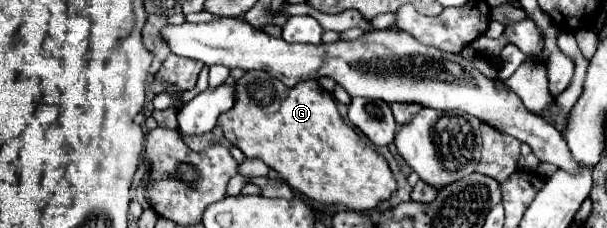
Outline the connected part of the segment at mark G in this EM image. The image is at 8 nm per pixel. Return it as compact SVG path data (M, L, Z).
M247 71L235 87L235 107L219 117L219 125L223 127L225 139L231 145L239 147L245 157L257 157L267 167L275 169L279 177L293 189L323 205L343 205L349 211L369 211L381 201L387 201L397 191L397 181L385 157L379 155L373 147L369 147L365 139L341 119L335 99L331 97L331 93L323 91L317 81L285 87L277 79L269 79L269 75L265 75L263 71Z

